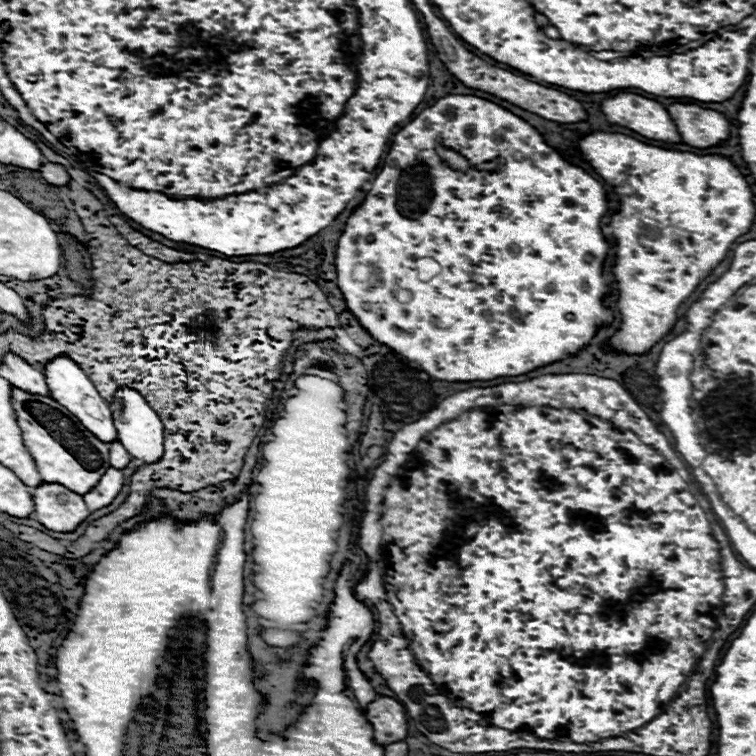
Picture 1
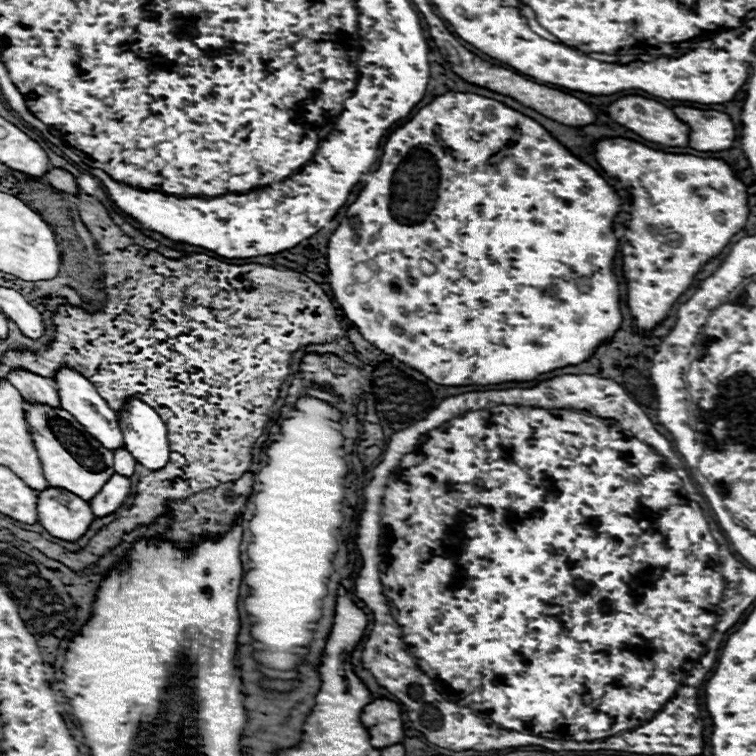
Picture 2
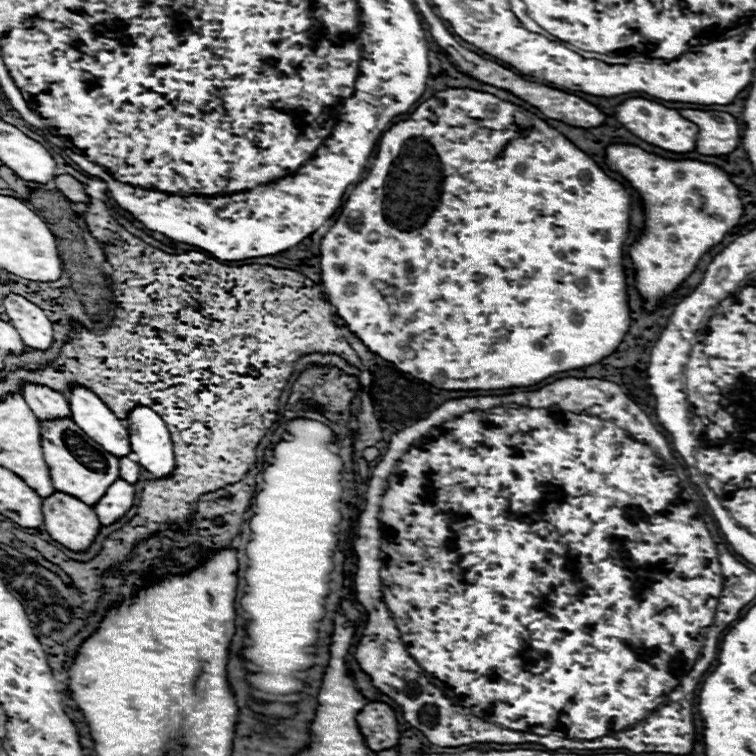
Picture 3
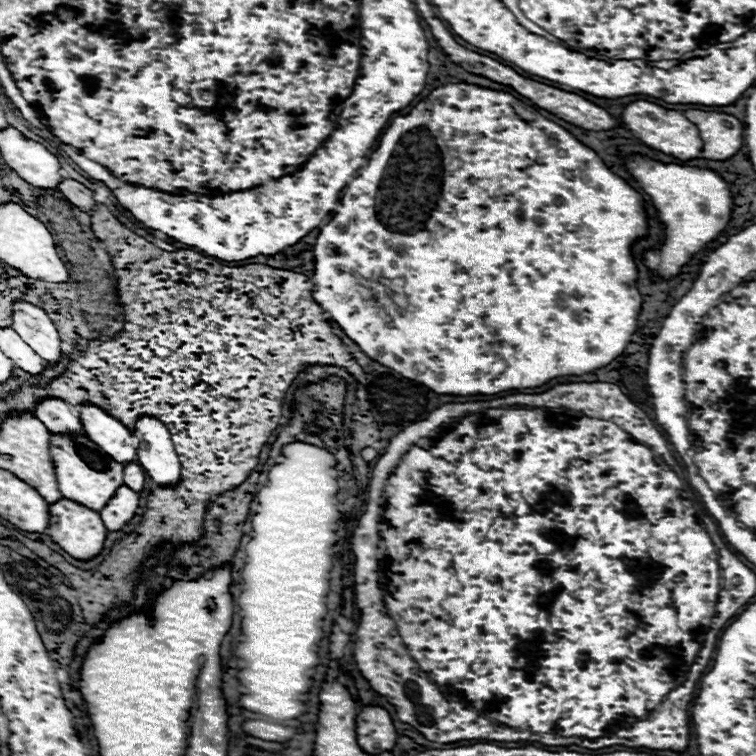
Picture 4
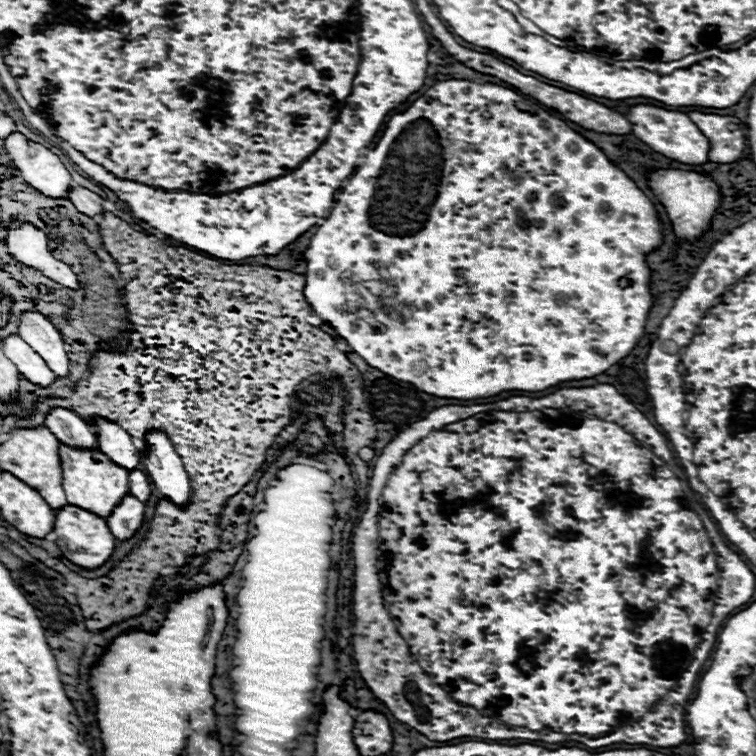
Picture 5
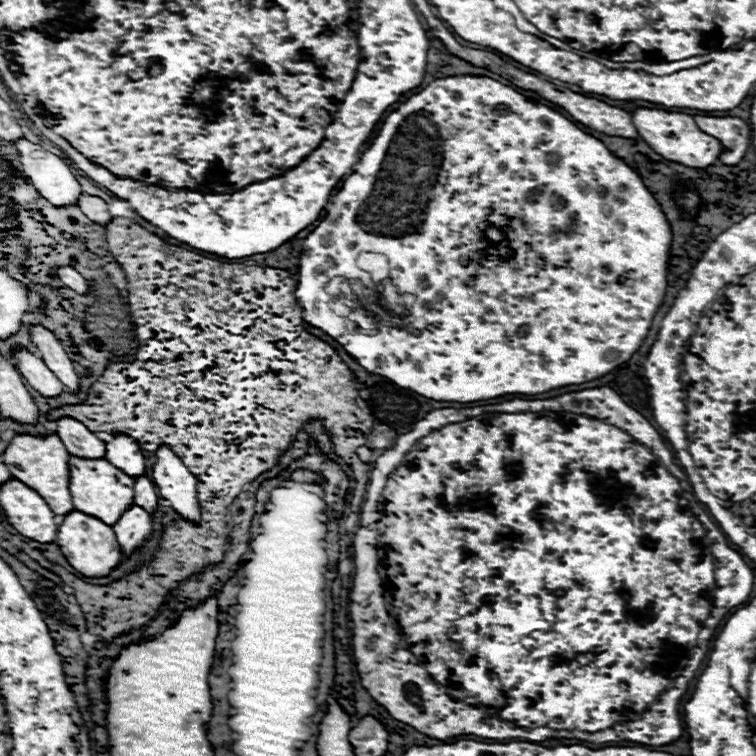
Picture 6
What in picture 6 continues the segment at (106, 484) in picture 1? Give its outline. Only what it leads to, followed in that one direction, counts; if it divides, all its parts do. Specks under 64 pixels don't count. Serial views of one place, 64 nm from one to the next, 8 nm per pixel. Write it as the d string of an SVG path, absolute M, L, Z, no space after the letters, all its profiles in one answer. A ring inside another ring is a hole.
M132 504L112 528L114 528L116 540L122 546L122 550L130 554L132 550L140 548L144 540L150 538L152 518L144 508L140 508L138 504Z

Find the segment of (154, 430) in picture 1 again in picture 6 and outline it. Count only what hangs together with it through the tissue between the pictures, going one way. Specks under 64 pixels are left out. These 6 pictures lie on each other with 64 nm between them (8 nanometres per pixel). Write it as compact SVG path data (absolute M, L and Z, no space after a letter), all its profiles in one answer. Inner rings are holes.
M162 444L154 456L156 462L152 464L150 476L158 488L160 498L168 500L168 504L184 518L190 518L190 522L198 522L200 506L196 498L196 478L186 470L170 446Z

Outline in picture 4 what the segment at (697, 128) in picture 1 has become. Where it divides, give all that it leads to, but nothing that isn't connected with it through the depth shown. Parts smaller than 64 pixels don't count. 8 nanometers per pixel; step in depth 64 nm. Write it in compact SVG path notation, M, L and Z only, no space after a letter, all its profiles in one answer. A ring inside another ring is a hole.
M686 110L684 116L694 122L702 138L702 156L710 160L726 160L742 148L742 122L722 112Z

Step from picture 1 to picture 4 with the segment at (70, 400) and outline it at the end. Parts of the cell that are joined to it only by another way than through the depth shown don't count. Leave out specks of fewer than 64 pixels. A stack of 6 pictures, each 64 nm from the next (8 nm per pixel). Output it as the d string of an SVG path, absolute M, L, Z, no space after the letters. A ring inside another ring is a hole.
M94 404L80 406L80 422L92 442L102 446L106 454L118 458L118 462L132 462L136 456L136 446L132 432L114 416L104 412Z

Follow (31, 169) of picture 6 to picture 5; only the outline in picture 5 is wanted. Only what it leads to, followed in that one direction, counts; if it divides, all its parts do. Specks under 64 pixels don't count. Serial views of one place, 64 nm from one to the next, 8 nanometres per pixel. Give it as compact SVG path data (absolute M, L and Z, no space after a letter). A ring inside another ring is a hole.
M12 132L8 138L4 138L4 146L10 162L32 188L50 198L66 198L72 178L54 152L42 144L26 140L26 136L20 132Z

